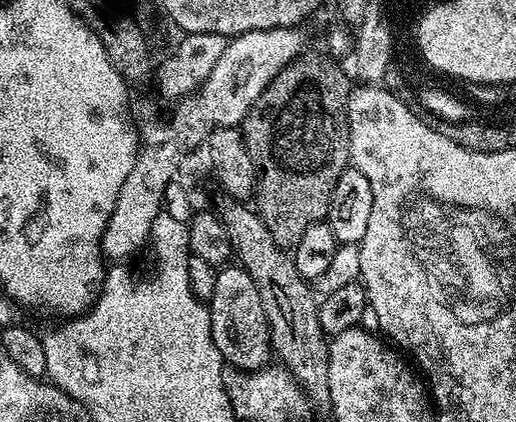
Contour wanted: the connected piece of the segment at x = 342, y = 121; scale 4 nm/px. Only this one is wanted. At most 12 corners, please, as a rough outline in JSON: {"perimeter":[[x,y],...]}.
{"perimeter":[[330,58],[243,118],[254,211],[295,249],[350,164],[353,81]]}

